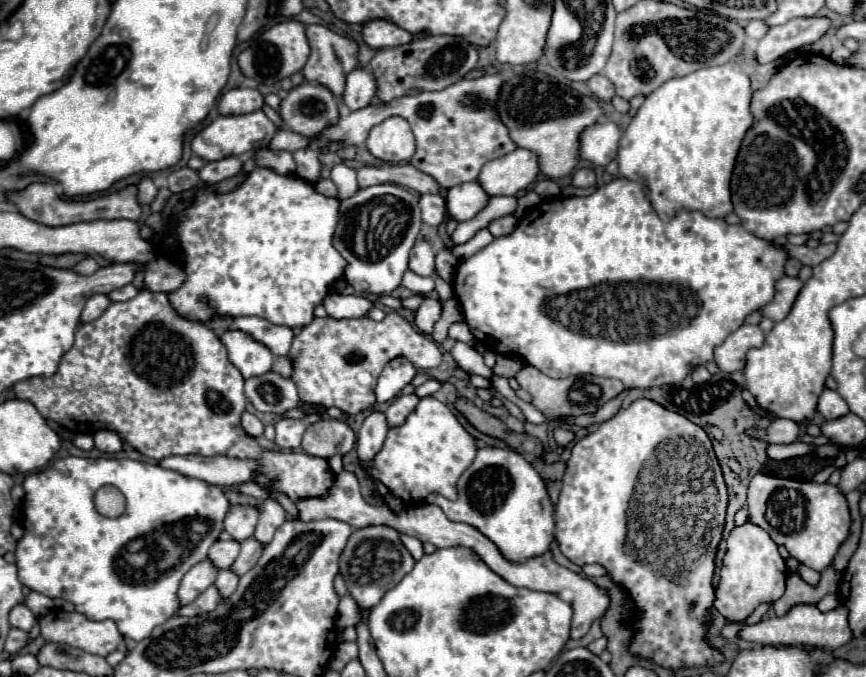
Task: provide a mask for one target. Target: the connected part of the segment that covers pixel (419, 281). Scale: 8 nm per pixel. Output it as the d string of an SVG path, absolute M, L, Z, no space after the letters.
M406 270L404 278L402 278L402 286L416 292L416 294L430 294L434 290L434 280L418 276L412 270Z

